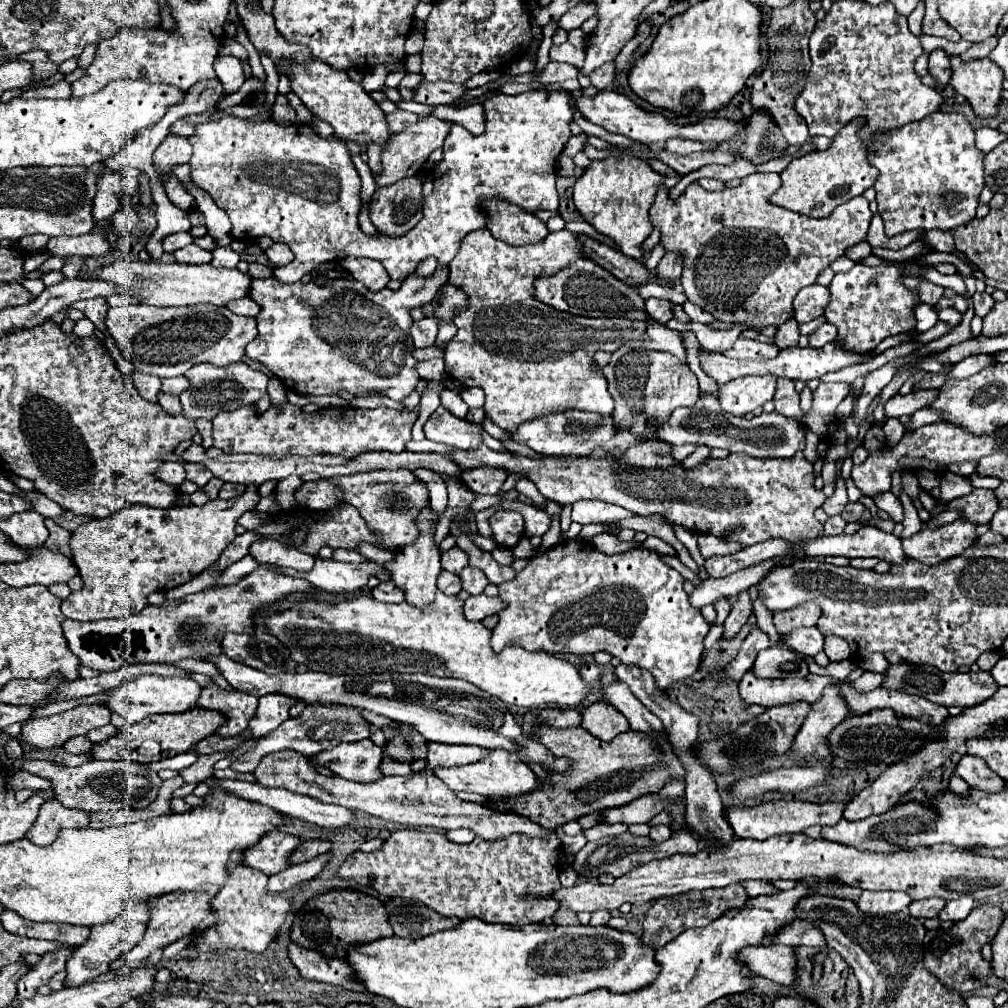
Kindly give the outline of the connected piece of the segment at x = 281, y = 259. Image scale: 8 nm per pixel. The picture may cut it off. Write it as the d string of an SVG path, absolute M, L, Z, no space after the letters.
M273 244L271 248L267 248L265 250L265 256L267 256L267 260L277 268L277 266L285 266L285 264L289 264L295 256L293 256L293 252L285 246L285 244Z

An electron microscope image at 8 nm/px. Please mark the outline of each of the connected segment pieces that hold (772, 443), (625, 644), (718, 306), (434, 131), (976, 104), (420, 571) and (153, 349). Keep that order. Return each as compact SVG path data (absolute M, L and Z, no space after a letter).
M715 396L701 398L693 408L673 410L669 422L665 422L653 436L673 446L693 442L705 444L709 448L725 448L735 454L751 454L753 458L791 458L795 452L801 452L805 448L805 430L797 420L781 416L775 410L769 414L763 412L751 420L737 418L723 412Z
M565 540L565 542L559 542L557 546L553 546L551 550L547 550L545 554L541 556L535 556L519 574L515 580L511 582L505 582L499 586L499 596L507 602L507 606L497 614L499 616L499 622L493 630L493 638L491 638L491 648L499 654L507 644L519 644L523 646L527 652L547 652L547 654L579 654L579 656L585 656L585 654L595 654L595 652L609 652L611 656L619 658L621 664L631 664L631 666L639 666L639 668L645 668L653 674L655 678L655 684L659 684L661 690L667 690L671 684L679 682L679 680L685 680L689 676L693 676L701 664L701 650L703 650L703 638L707 636L709 632L709 622L703 618L703 614L693 608L689 604L689 596L685 594L683 590L683 576L673 570L671 566L663 564L659 560L659 554L657 552L651 552L651 550L643 550L643 548L637 548L637 550L629 550L629 552L623 552L623 554L603 554L599 550L595 550L595 546L587 540Z
M757 172L745 176L737 188L727 188L723 192L709 192L697 182L689 184L687 190L677 198L669 198L669 188L659 186L655 194L655 202L649 210L651 224L659 228L665 252L681 254L683 258L683 276L681 284L689 302L701 306L705 312L713 314L715 320L733 322L733 324L749 324L753 328L763 326L781 326L783 322L793 318L793 298L795 294L811 286L817 276L829 268L845 250L857 242L865 240L871 210L869 202L863 196L855 196L845 204L837 206L827 218L807 218L799 212L775 206L769 202L771 194L779 190L781 176L773 172Z
M427 116L427 118L421 118L415 126L403 130L403 132L397 132L393 134L393 140L383 148L383 154L381 154L381 162L383 162L383 172L379 178L375 178L375 182L379 186L389 186L393 182L399 182L407 176L415 176L421 168L421 164L429 158L429 154L435 150L435 148L441 148L449 130L451 130L451 124L449 120L439 120L435 116Z
M949 56L951 60L951 86L955 88L957 94L963 94L967 98L967 102L973 106L975 114L977 116L995 116L997 110L995 106L999 104L999 92L1003 90L1003 80L1005 80L1005 74L1003 70L991 62L989 58L979 58L979 60L971 60L971 62L963 62L961 56Z
M431 508L423 510L421 516L419 516L419 530L421 530L421 536L405 546L403 550L397 552L397 558L393 564L385 564L385 568L391 570L391 580L395 582L395 586L403 588L405 592L405 602L411 604L411 606L417 606L417 608L423 608L427 604L433 602L435 598L435 592L437 592L437 576L441 574L441 564L439 564L439 550L437 546L433 544L433 532L435 532L435 526L433 526L433 512Z
M195 304L195 306L123 306L109 308L105 316L107 334L117 342L121 354L141 374L173 378L185 374L199 362L213 366L229 366L245 356L245 346L257 334L255 318L235 316L225 306Z

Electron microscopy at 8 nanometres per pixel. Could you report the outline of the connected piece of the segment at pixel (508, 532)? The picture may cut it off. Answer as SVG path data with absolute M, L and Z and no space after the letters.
M497 510L489 518L489 526L493 528L493 540L503 548L515 548L525 536L523 516L513 510Z

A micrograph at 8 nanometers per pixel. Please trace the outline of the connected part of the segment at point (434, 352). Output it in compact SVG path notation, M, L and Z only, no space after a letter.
M429 346L429 348L417 348L413 354L415 354L415 358L417 358L417 360L443 358L443 350L439 350L439 348L435 348L435 346Z

